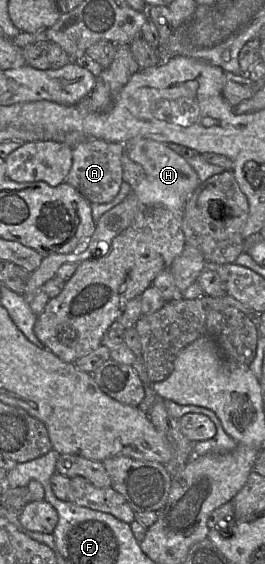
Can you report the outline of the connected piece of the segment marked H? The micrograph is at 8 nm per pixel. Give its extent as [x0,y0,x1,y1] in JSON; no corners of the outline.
[24,138,201,303]

